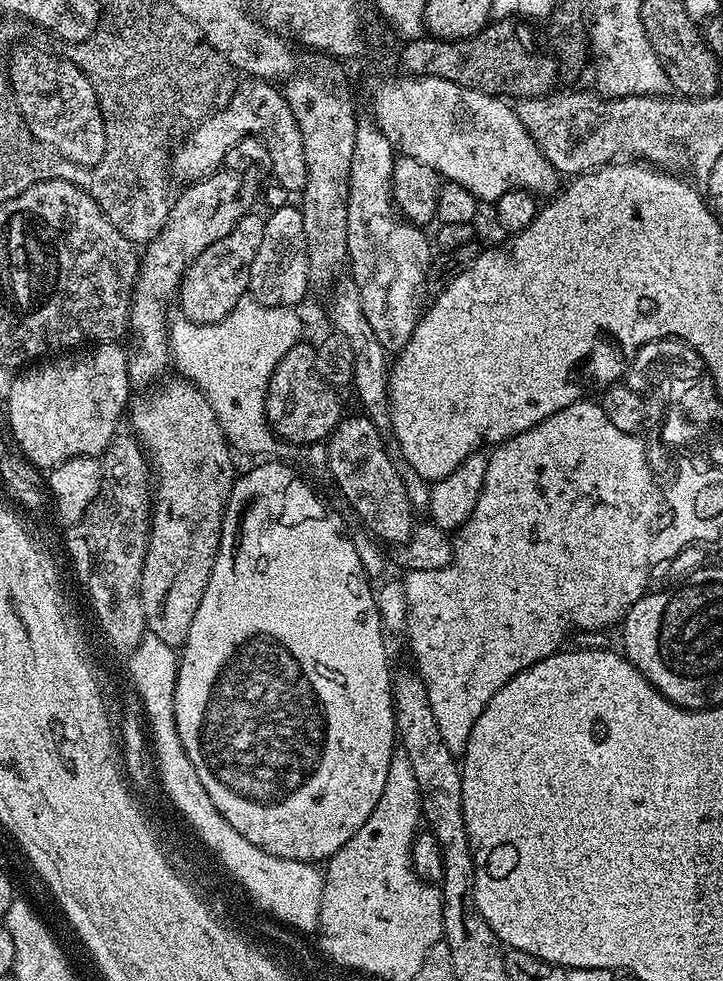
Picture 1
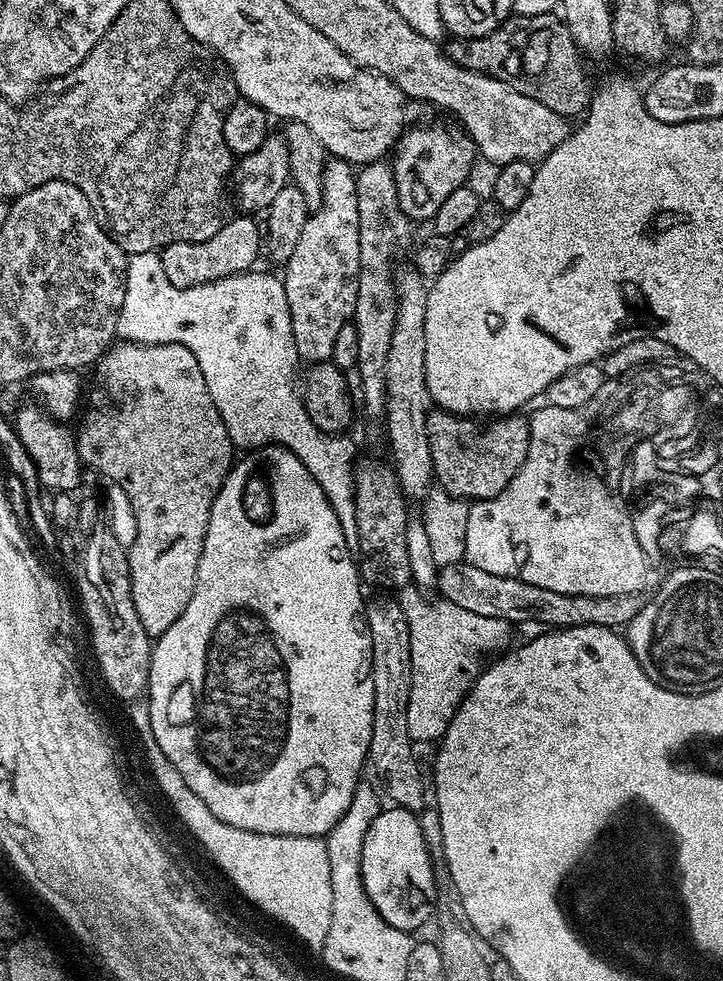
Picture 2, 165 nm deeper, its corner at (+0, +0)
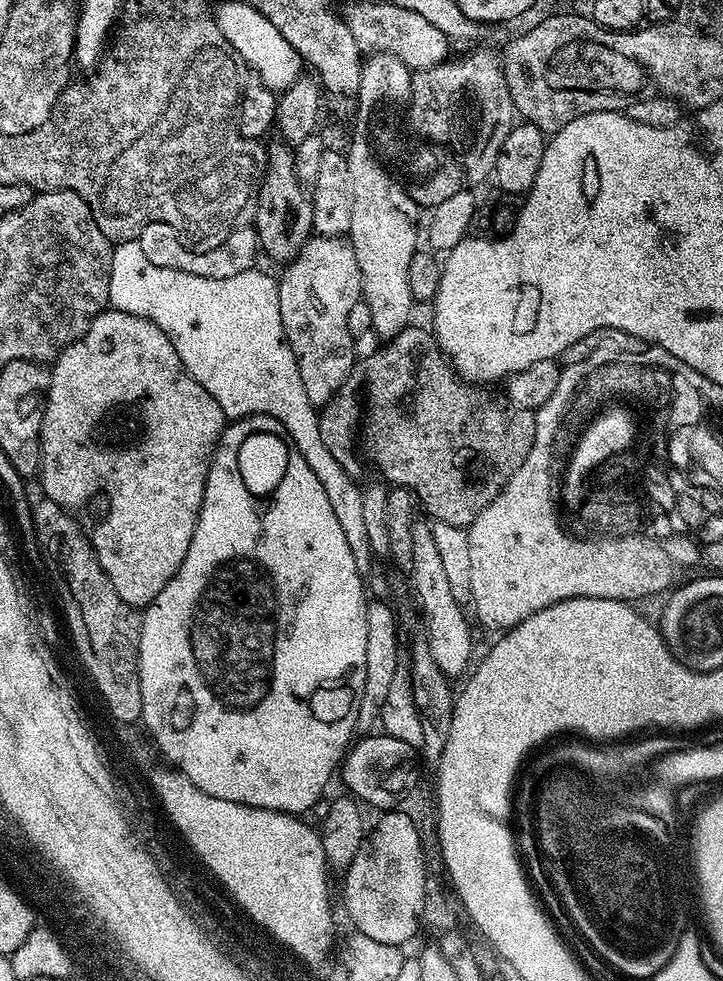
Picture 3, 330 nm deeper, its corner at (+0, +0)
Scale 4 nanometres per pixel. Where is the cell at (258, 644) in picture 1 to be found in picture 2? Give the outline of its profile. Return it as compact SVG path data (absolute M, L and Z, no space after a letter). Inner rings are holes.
M265 444L263 448L255 449L254 456L250 454L245 455L244 458L248 461L248 464L243 464L242 462L242 480L246 482L246 488L236 488L238 478L234 474L228 474L228 477L222 482L222 486L214 498L214 506L210 514L206 538L202 546L202 558L198 558L198 574L196 575L194 594L190 598L190 602L186 602L186 610L182 610L182 616L168 630L163 632L152 645L150 678L148 679L148 690L146 693L146 701L148 700L146 718L152 724L154 736L164 754L166 754L166 757L181 772L182 778L190 786L190 790L194 790L194 794L198 794L198 798L202 798L202 802L206 802L206 806L210 806L210 810L219 820L232 826L238 826L247 832L278 834L279 836L318 836L324 838L327 837L328 831L346 814L357 788L361 787L360 771L363 770L364 764L366 768L366 765L369 763L368 747L372 745L372 727L376 721L376 687L374 686L374 678L372 677L372 639L368 633L367 619L360 618L360 620L356 620L356 612L363 613L366 608L365 597L356 596L360 592L360 584L362 585L362 573L358 567L357 557L350 550L350 546L346 546L346 534L338 522L338 514L334 514L334 510L330 506L330 502L326 498L322 486L318 486L318 482L312 477L310 470L306 470L304 463L295 454L285 450L280 444ZM255 459L257 461L259 459L264 460L266 472L258 471Z

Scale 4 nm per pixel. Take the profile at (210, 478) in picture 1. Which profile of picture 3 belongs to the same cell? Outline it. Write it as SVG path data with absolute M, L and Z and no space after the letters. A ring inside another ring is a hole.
M105 310L90 322L90 330L78 338L54 361L48 377L48 399L44 402L44 417L42 418L42 430L40 431L40 475L38 483L47 499L53 500L67 510L80 508L87 500L95 498L99 492L104 492L108 499L108 513L104 521L90 532L92 550L96 553L98 562L110 578L110 586L118 590L118 598L126 602L130 607L143 610L162 594L166 582L178 574L182 566L182 558L186 558L186 550L190 550L190 538L194 538L194 526L198 526L198 514L204 497L204 487L208 471L212 465L212 455L216 447L220 445L220 435L224 433L226 417L222 406L210 398L210 394L195 378L184 368L184 364L178 358L174 350L174 342L166 338L166 334L152 320L147 320L134 314Z

